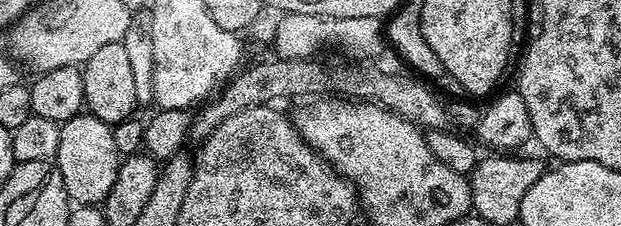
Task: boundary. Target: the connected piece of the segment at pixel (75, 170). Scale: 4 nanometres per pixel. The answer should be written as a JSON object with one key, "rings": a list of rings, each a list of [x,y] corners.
{"rings":[[[81,113],[68,119],[60,128],[60,144],[54,160],[56,170],[62,173],[62,181],[68,190],[69,200],[76,205],[100,205],[110,193],[114,181],[120,172],[122,157],[118,149],[114,149],[114,133],[109,124],[90,113]]]}

